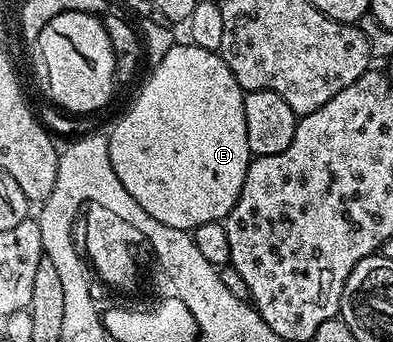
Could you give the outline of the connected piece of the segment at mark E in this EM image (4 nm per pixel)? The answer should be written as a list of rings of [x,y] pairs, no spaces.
[[[189,41],[183,43],[182,51],[175,45],[160,64],[152,67],[138,100],[108,138],[112,169],[116,169],[124,189],[136,197],[136,205],[156,217],[159,224],[192,233],[200,225],[208,225],[208,221],[221,223],[229,215],[240,197],[252,156],[244,125],[244,92],[232,77],[232,69],[228,69],[219,52],[195,47]]]

